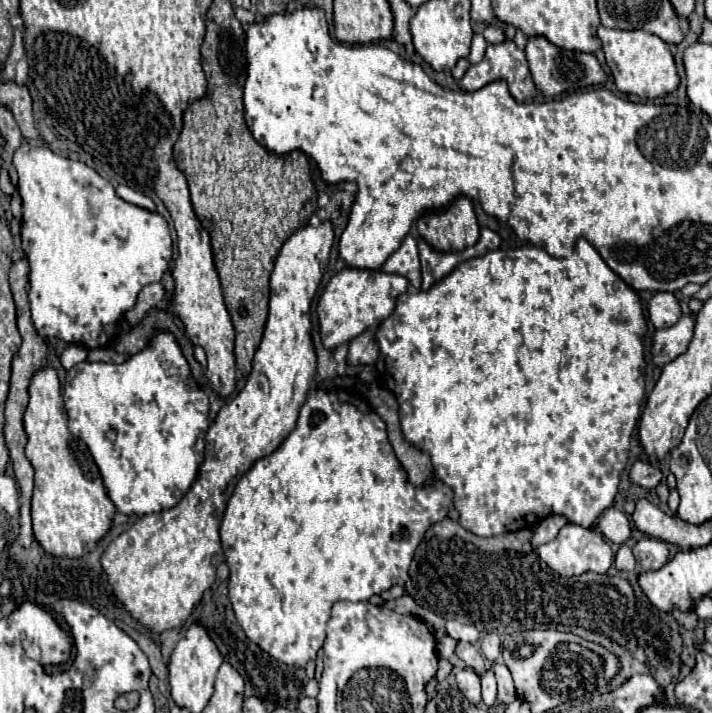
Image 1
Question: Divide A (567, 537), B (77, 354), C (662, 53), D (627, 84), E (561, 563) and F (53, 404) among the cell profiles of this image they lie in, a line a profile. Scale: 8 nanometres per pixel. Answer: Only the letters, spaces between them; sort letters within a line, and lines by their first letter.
A E
B
C D
F

